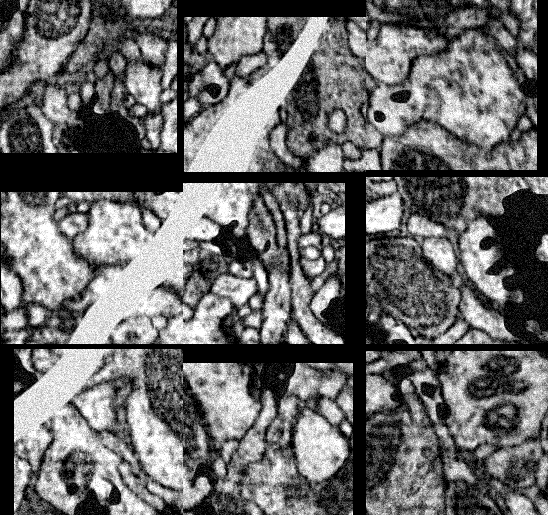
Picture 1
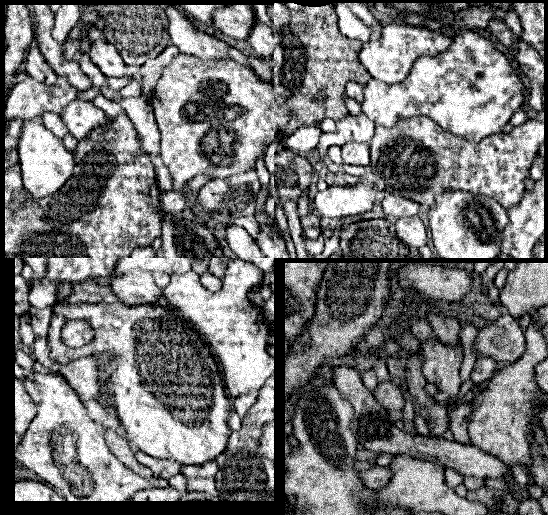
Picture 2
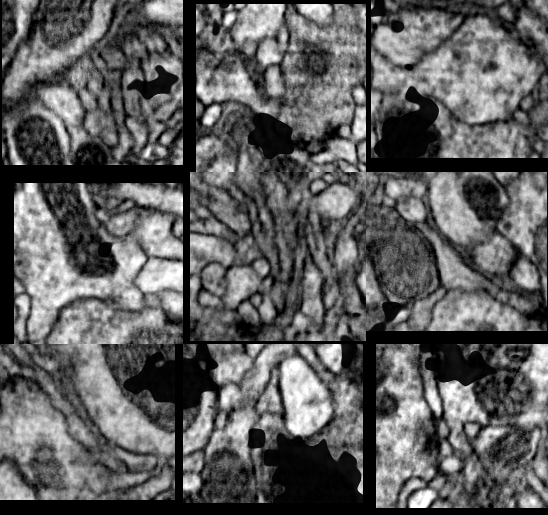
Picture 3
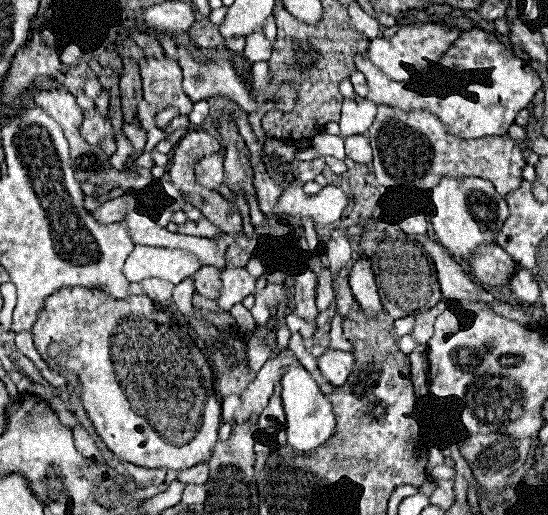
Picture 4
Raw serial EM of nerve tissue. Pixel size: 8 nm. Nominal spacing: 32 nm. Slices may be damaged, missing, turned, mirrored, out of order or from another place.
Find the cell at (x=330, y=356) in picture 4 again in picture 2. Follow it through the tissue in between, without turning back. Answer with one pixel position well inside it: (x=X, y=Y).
(x=81, y=118)

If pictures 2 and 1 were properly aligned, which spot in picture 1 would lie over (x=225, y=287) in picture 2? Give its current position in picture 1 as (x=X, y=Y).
(x=198, y=318)

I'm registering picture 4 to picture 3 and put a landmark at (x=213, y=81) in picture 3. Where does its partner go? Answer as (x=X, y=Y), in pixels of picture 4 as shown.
(x=201, y=77)

